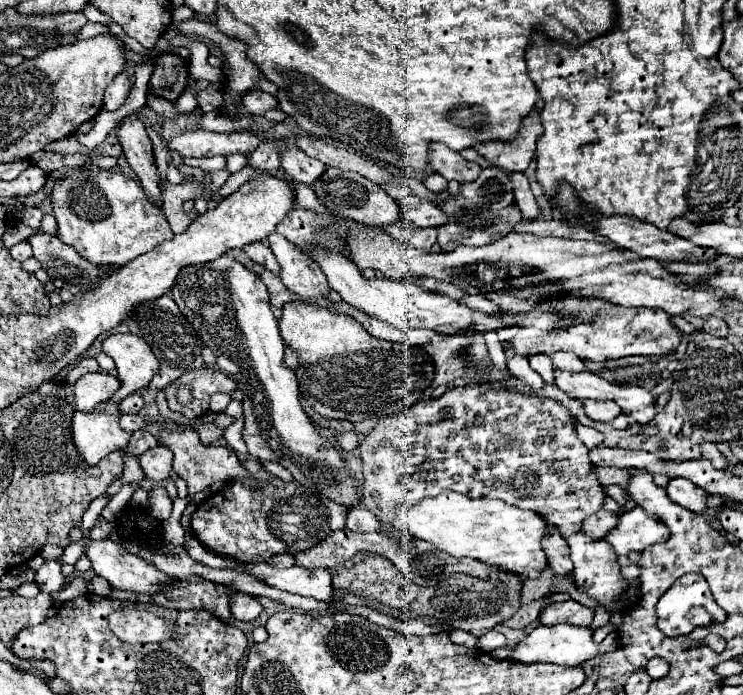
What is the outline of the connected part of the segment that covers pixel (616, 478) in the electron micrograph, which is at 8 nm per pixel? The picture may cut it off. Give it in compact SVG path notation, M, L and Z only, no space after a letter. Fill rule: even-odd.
M593 465L592 472L597 475L602 486L619 485L625 488L629 478L629 473L626 468L621 469Z

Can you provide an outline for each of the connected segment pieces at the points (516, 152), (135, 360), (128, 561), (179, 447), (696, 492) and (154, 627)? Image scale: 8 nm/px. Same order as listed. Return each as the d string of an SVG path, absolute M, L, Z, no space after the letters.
M534 110L524 118L518 142L486 142L486 146L476 146L476 150L494 166L504 170L526 170L536 152L536 140L540 136L540 110Z
M112 334L108 336L104 342L102 342L102 352L108 354L114 362L116 362L116 370L118 370L118 378L122 382L120 390L116 392L116 396L112 398L114 402L120 402L124 400L128 394L140 390L140 388L146 388L152 380L152 376L160 370L160 362L158 358L152 354L150 346L146 344L144 338L136 336L136 334Z
M104 538L104 540L98 540L98 542L92 540L88 550L86 550L86 556L92 562L92 570L98 576L106 578L112 588L124 588L124 590L132 590L132 592L140 592L140 594L150 594L152 596L152 594L160 594L164 590L164 586L174 582L172 576L164 574L162 570L158 570L156 566L148 564L146 560L126 552L122 544L112 542L110 538Z
M182 428L182 430L164 430L160 434L162 444L168 446L174 452L174 470L186 480L188 487L188 495L192 496L206 488L209 488L214 482L242 482L250 488L254 488L256 480L248 474L248 470L244 468L244 464L240 462L240 458L236 456L236 452L232 448L224 448L224 446L202 446L200 438L196 434L196 430L192 428Z
M672 478L666 486L668 498L696 514L704 514L708 520L716 520L718 512L724 506L724 500L720 496L708 494L700 486L694 486L686 478Z
M122 608L108 617L109 627L120 640L128 643L162 642L178 638L176 624L166 622L138 608Z

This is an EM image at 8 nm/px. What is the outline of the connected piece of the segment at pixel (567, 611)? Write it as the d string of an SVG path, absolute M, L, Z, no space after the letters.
M566 600L566 602L556 602L550 604L542 610L540 614L540 622L554 626L554 624L574 624L574 626L590 626L594 618L594 610L574 602L574 600Z

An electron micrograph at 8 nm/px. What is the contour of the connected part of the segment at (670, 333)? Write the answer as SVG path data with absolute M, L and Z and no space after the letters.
M562 296L552 300L552 310L558 310L566 314L574 314L578 322L566 330L554 330L546 336L534 338L534 340L514 340L512 346L518 354L532 354L542 352L552 356L558 350L578 352L580 360L592 360L592 362L606 362L622 356L668 356L676 352L676 348L682 342L682 332L676 330L676 326L670 322L670 316L664 310L646 310L646 308L622 308L614 306L604 300L596 298L574 298L574 296Z

